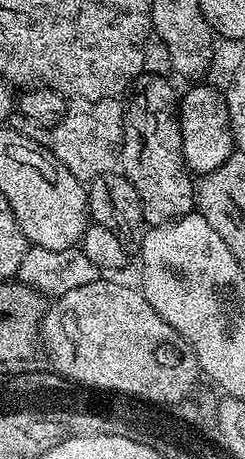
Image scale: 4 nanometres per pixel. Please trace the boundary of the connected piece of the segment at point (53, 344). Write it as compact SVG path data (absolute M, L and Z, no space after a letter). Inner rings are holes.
M97 280L90 284L82 284L82 288L74 288L70 292L59 295L55 299L56 302L47 307L44 311L44 319L40 325L40 341L42 343L42 350L48 353L47 364L55 373L64 378L68 378L72 382L80 383L84 386L89 386L91 381L97 380L104 386L116 386L123 390L136 391L138 397L142 394L147 394L149 397L159 397L166 402L171 397L177 404L183 403L185 399L191 395L190 389L187 385L198 386L202 378L202 371L200 369L200 361L196 359L196 354L192 350L192 346L188 341L180 335L180 333L170 324L166 324L166 320L162 320L162 316L158 316L158 312L154 312L154 308L144 298L143 293L139 289L136 290L132 286L123 286L120 282L104 282L105 280Z

